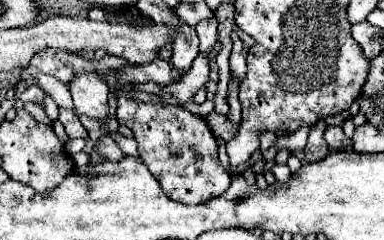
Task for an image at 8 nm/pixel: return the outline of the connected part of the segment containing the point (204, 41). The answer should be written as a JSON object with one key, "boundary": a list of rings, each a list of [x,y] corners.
{"boundary":[[[216,16],[196,24],[196,32],[198,32],[198,38],[200,38],[200,52],[208,52],[214,46],[214,42],[216,42],[216,26],[218,26]]]}

